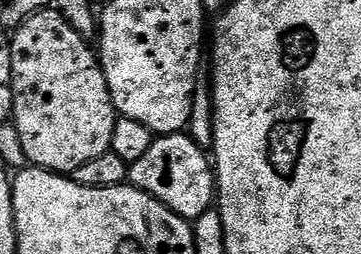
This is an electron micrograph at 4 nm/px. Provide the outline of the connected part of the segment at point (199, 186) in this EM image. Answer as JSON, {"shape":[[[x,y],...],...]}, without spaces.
{"shape":[[[187,133],[161,134],[153,137],[149,150],[140,159],[128,167],[128,182],[150,197],[156,198],[163,206],[170,208],[180,218],[195,220],[206,211],[213,209],[216,198],[216,174],[208,163],[205,147],[199,146]]]}

